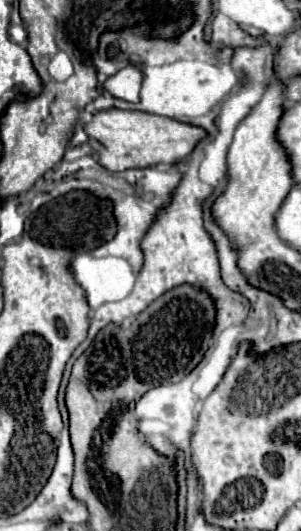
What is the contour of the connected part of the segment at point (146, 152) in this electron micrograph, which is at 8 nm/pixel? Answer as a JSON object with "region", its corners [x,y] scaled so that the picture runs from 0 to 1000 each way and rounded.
{"region":[[[359,205],[312,213],[306,228],[279,235],[292,273],[312,284],[319,303],[359,322],[412,322],[439,315],[498,315],[525,307],[591,307],[625,296],[658,262],[684,250],[664,239],[598,232],[585,224],[498,217],[478,209]]]}

